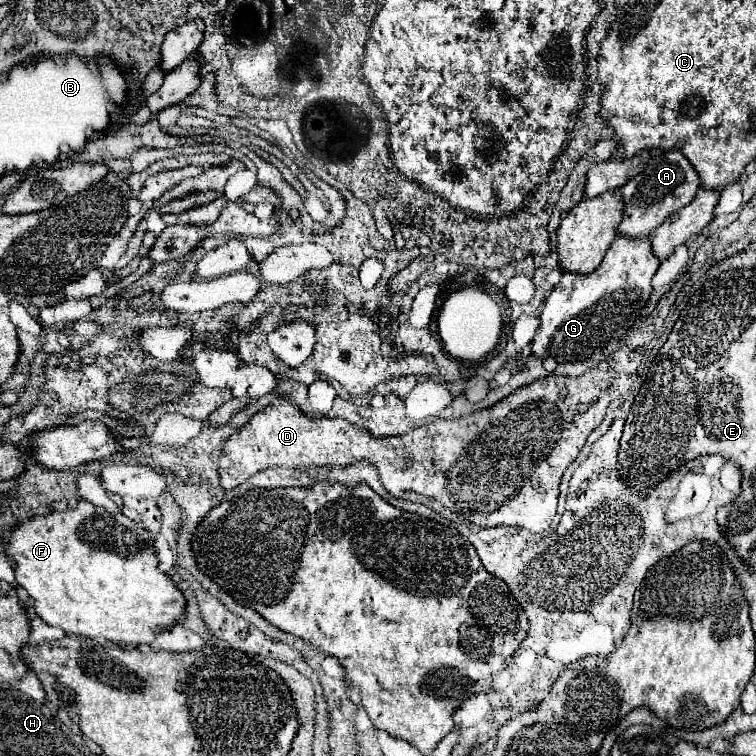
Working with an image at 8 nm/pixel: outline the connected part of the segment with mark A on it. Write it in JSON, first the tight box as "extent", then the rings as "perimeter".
{"extent":[618,151,700,239],"perimeter":[[[680,151],[654,153],[652,161],[646,163],[644,171],[640,171],[632,181],[620,187],[620,197],[624,201],[622,221],[618,225],[618,233],[630,239],[648,237],[656,227],[660,227],[674,211],[682,209],[692,201],[700,187],[700,179],[690,165],[690,161]]]}

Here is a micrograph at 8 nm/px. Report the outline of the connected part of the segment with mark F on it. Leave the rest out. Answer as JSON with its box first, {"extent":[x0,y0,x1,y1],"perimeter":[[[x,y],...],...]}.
{"extent":[6,501,186,645],"perimeter":[[[80,501],[76,509],[34,515],[32,519],[18,523],[10,537],[10,547],[6,547],[6,555],[16,561],[16,581],[34,599],[38,617],[48,625],[62,627],[66,633],[90,639],[104,637],[110,643],[152,645],[158,633],[172,629],[178,619],[186,615],[186,595],[176,587],[168,573],[158,569],[154,535],[126,515],[108,513],[88,501]]]}

